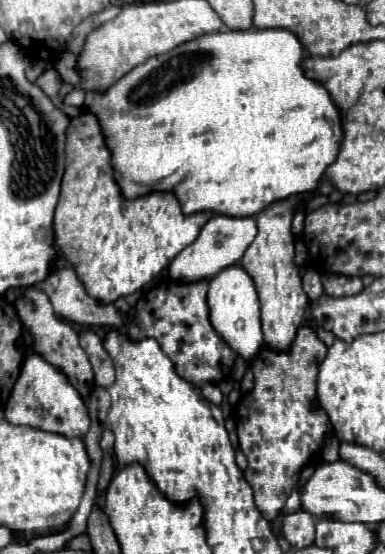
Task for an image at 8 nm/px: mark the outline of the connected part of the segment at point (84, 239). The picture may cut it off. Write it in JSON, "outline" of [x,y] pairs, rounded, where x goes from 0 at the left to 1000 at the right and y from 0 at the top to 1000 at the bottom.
{"outline":[[[218,199],[208,209],[182,213],[182,227],[171,235],[171,310],[161,321],[156,365],[140,383],[140,426],[156,458],[192,480],[208,509],[218,509],[218,520],[239,531],[239,538],[296,549],[306,538],[377,520],[462,455],[514,430],[525,408],[551,390],[551,383],[514,383],[494,390],[473,386],[457,354],[442,347],[395,347],[353,361],[317,357],[249,209]]]}

